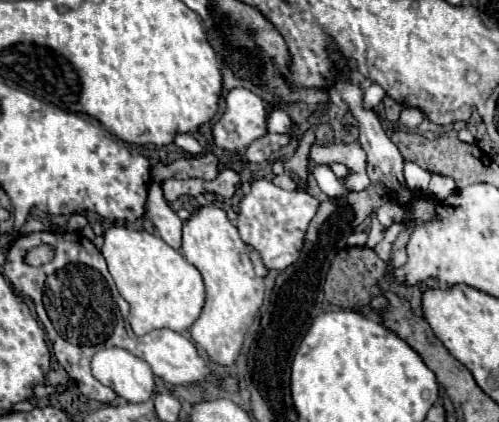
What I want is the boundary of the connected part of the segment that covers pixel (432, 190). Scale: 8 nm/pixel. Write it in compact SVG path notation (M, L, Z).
M437 173L431 175L431 183L429 183L429 191L427 191L431 197L445 199L445 197L449 197L453 191L455 191L455 181L453 181L453 179L449 179L449 177L445 177L445 175L437 175Z

